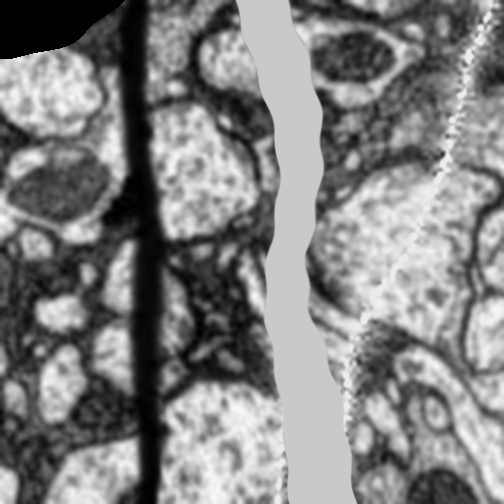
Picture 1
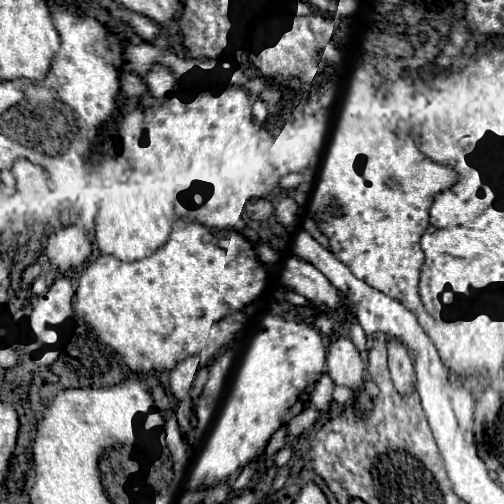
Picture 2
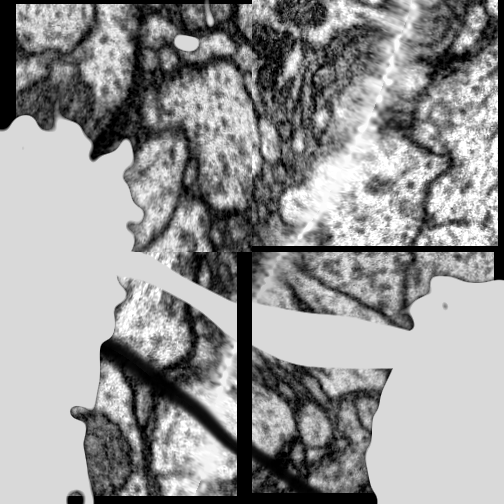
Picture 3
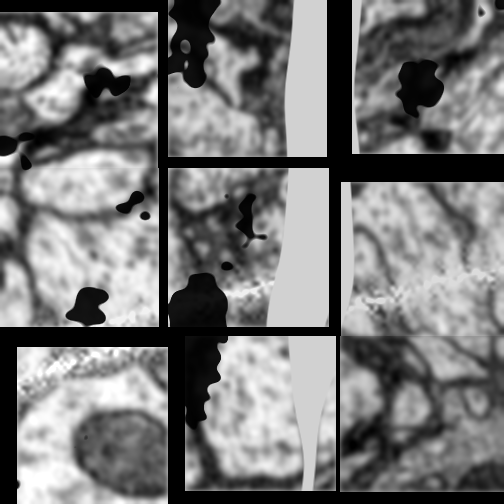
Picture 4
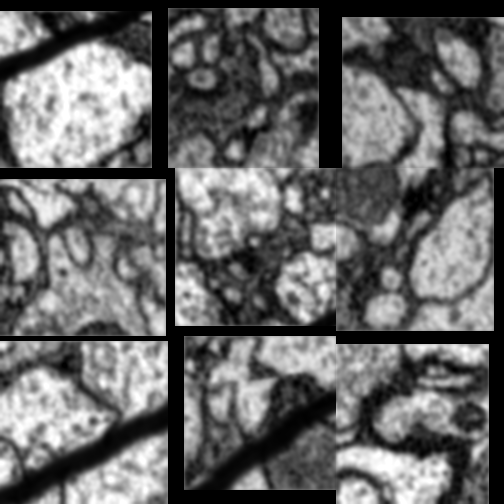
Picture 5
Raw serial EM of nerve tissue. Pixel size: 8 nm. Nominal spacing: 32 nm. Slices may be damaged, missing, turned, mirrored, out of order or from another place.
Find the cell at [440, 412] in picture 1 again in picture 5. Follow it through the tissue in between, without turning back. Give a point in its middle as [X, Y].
[78, 241]

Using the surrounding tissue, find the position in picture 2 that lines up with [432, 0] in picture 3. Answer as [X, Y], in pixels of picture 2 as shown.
[414, 13]

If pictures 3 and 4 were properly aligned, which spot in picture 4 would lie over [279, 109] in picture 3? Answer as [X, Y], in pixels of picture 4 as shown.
[255, 101]

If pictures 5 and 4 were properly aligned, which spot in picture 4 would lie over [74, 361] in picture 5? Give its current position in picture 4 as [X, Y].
[411, 122]

